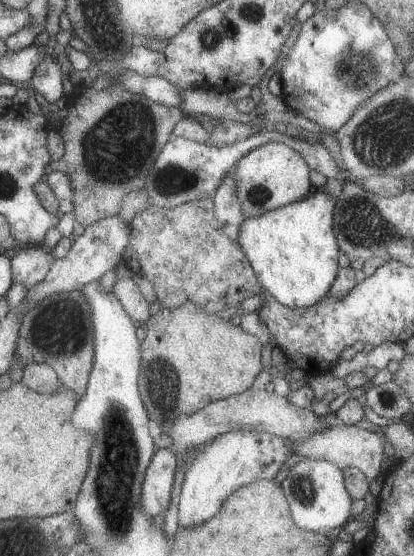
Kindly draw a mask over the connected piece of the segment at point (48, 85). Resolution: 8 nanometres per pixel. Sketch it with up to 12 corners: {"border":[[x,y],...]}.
{"border":[[46,56],[29,85],[47,103],[63,95],[60,66]]}

